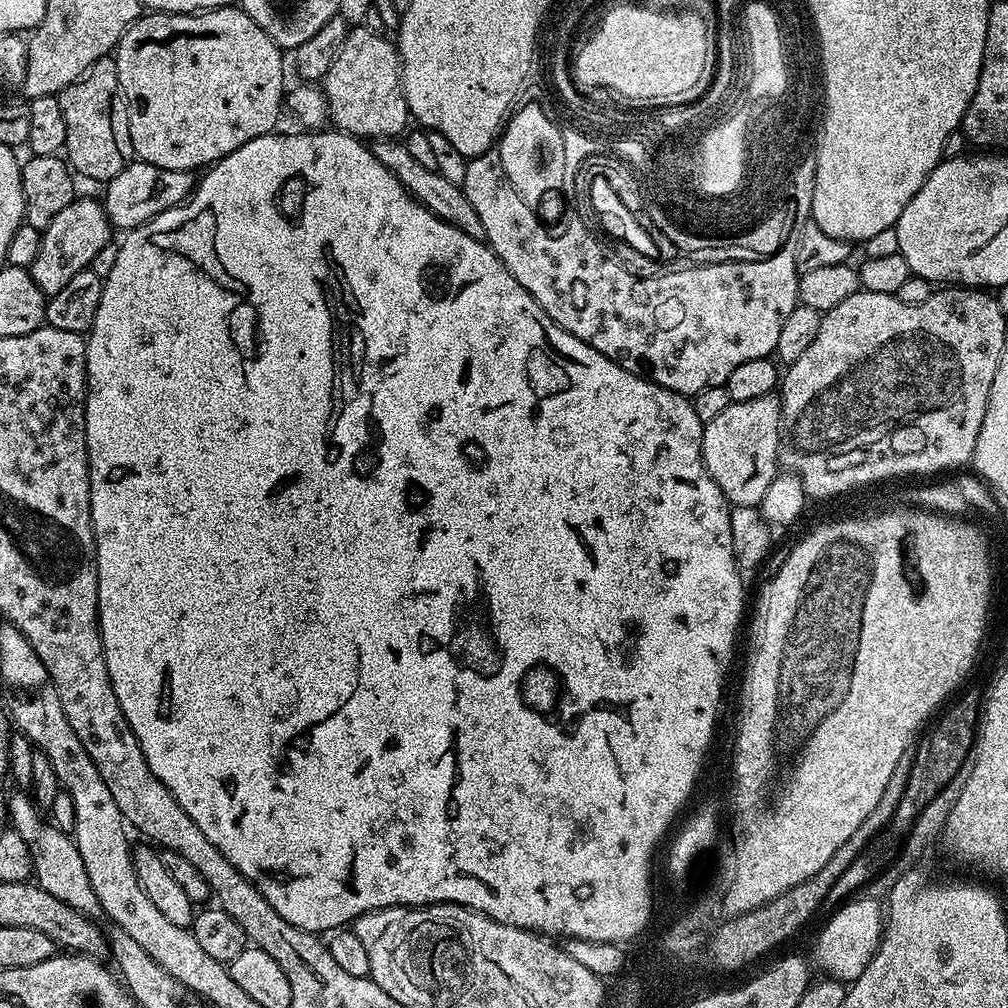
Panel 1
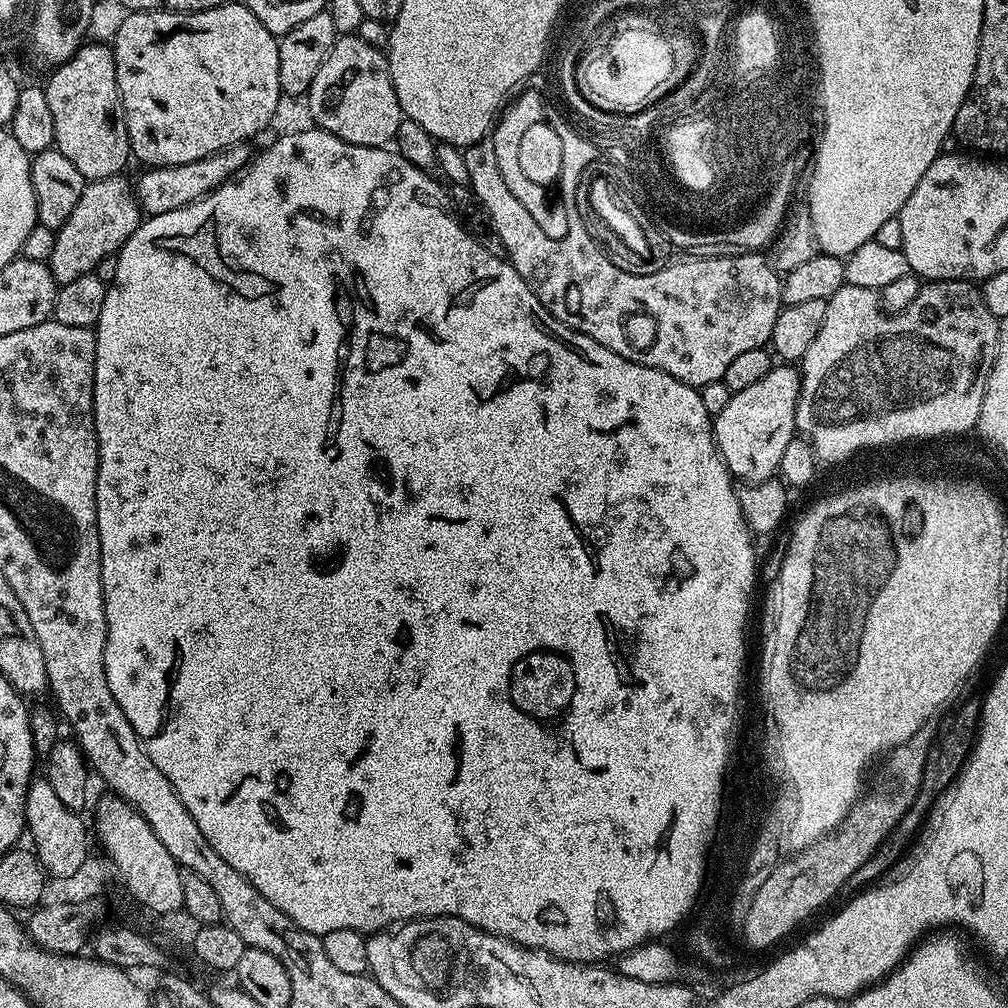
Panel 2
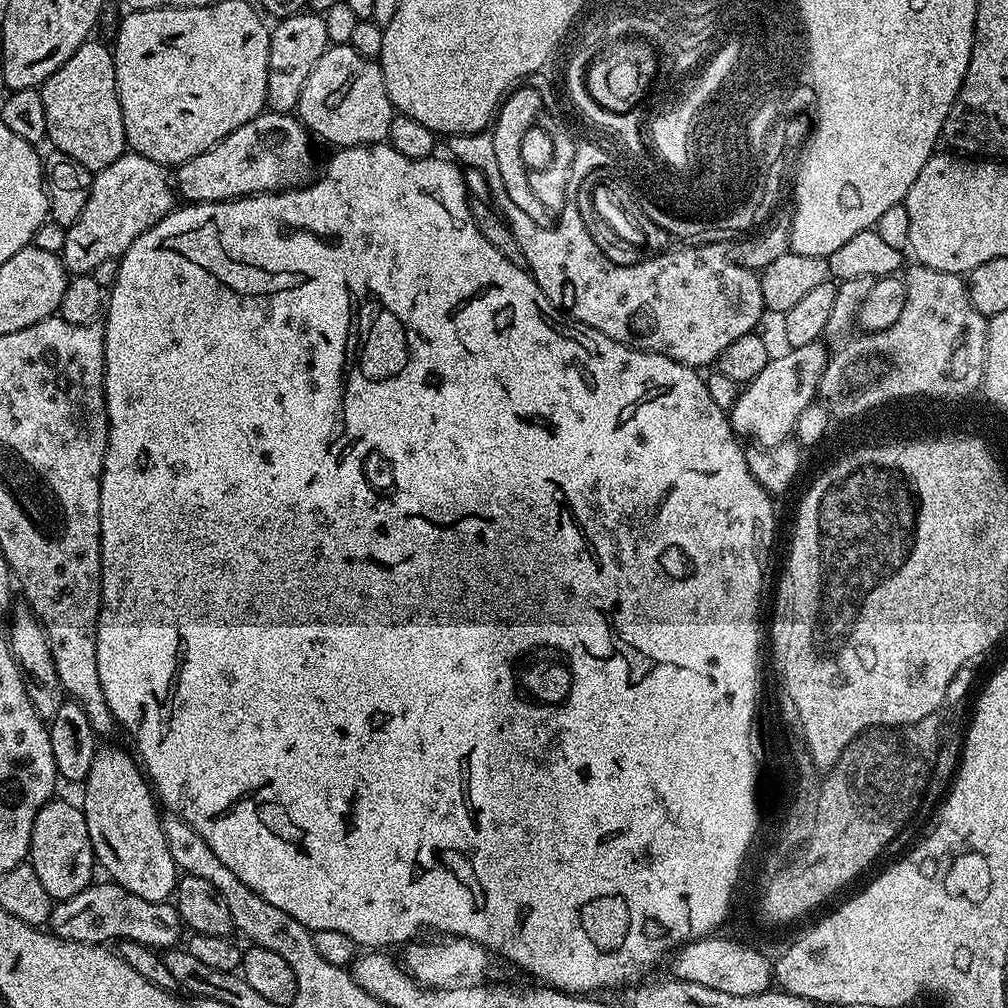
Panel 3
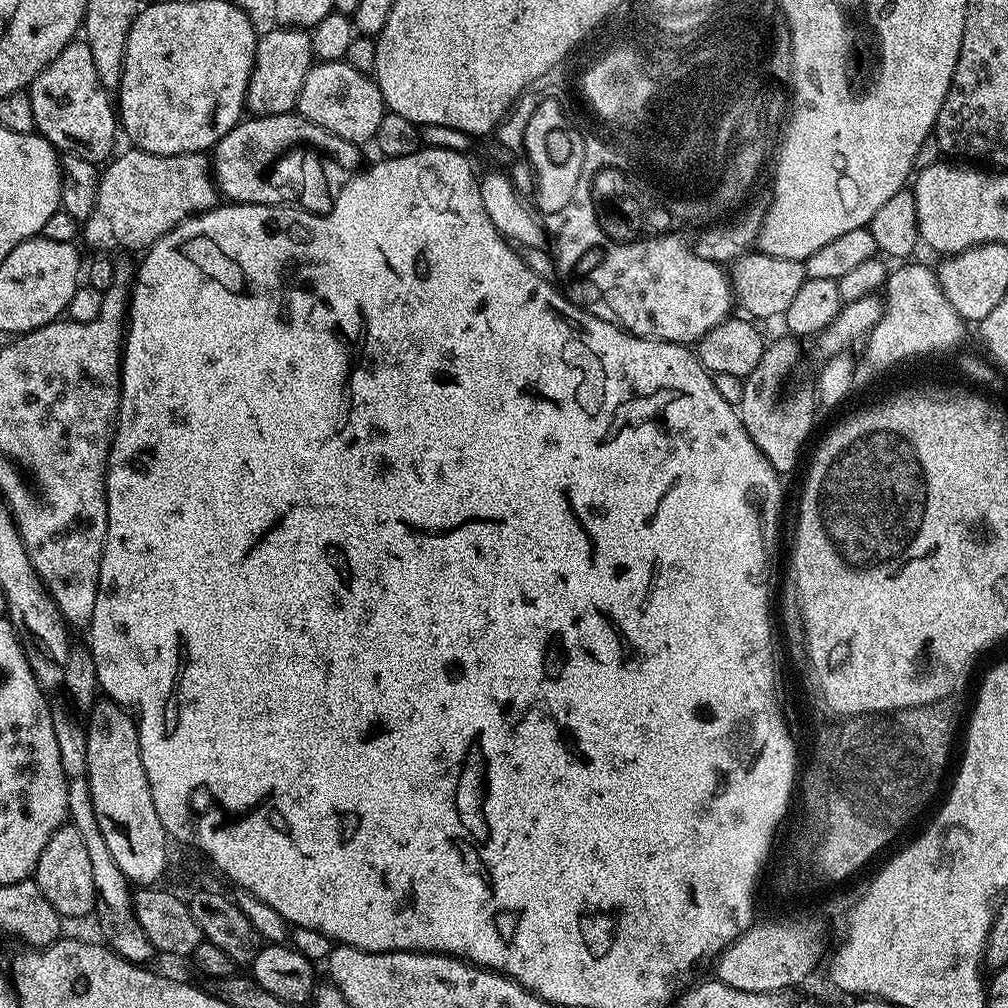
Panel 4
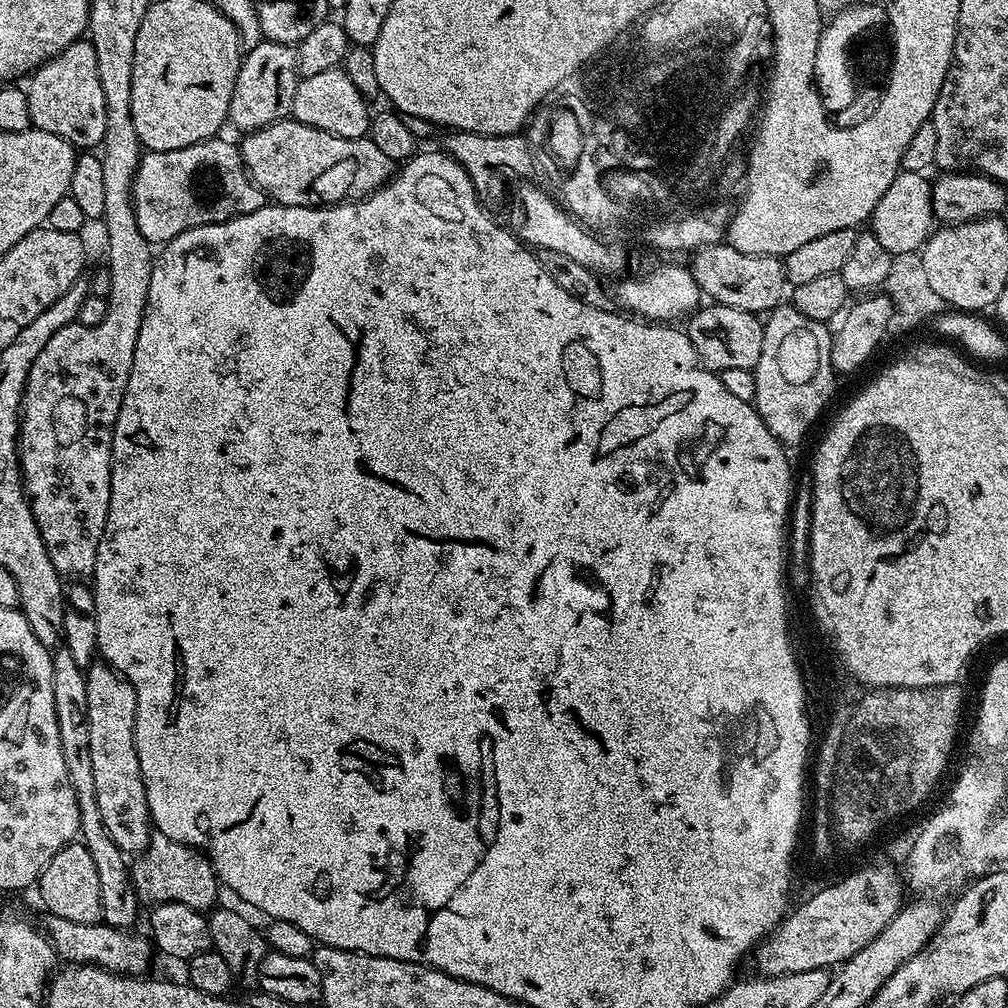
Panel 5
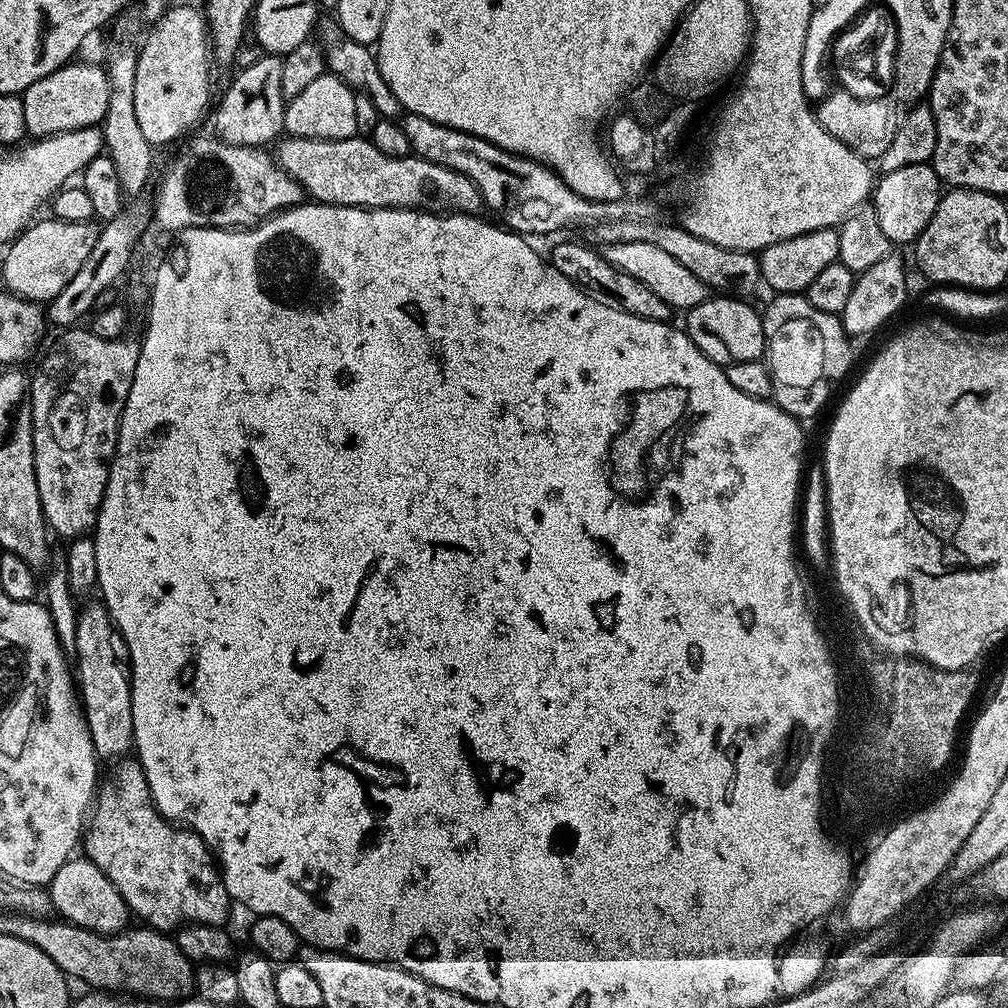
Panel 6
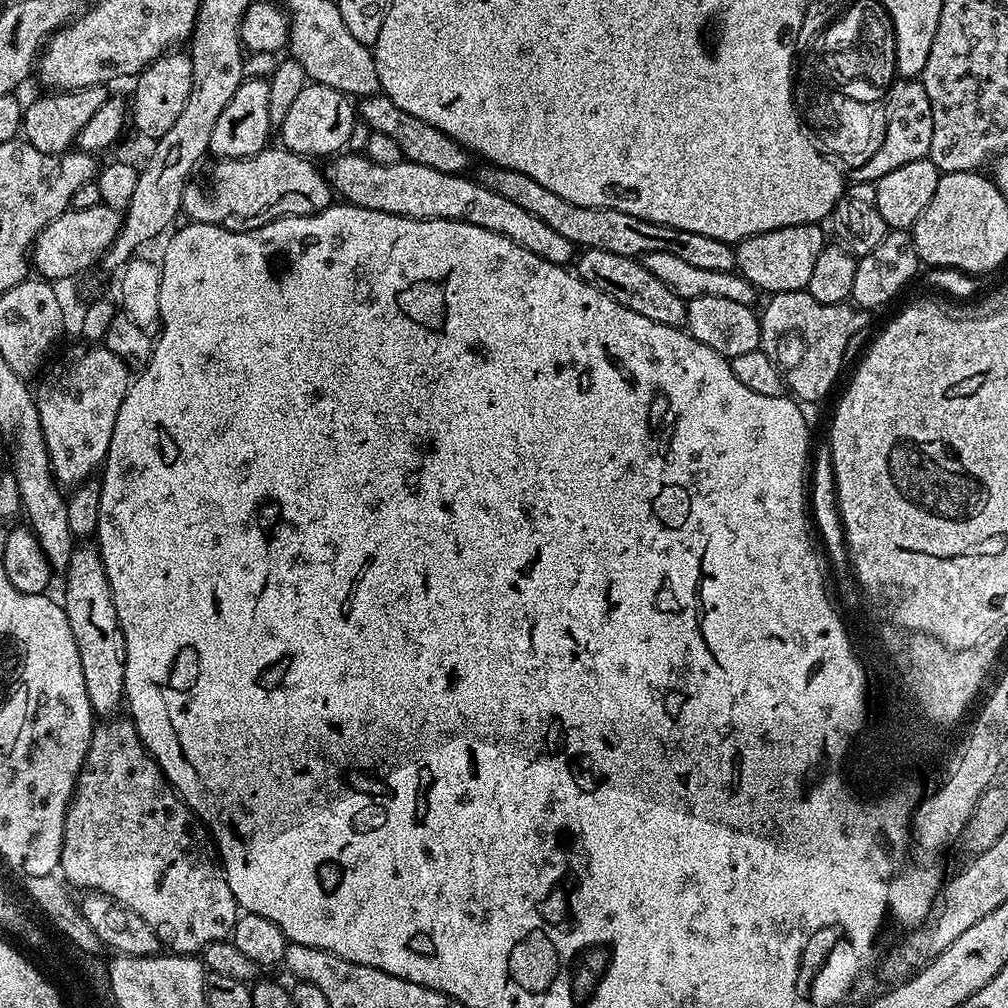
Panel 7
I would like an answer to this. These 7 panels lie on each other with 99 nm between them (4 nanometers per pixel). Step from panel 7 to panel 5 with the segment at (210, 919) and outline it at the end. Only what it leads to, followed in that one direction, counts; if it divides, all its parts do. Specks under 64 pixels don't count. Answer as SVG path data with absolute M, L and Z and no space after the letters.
M156 834L135 860L130 871L136 895L141 901L152 900L153 905L158 905L169 900L182 906L190 906L202 914L217 907L216 895L222 892L222 885L216 878L215 870L212 869L211 860L191 844L179 844Z

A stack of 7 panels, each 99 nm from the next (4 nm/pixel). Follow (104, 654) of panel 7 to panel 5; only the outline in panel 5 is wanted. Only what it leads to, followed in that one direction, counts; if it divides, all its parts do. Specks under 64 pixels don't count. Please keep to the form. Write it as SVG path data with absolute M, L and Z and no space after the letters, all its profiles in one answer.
M94 662L84 673L86 682L86 718L90 726L90 763L94 765L94 794L98 794L98 810L110 838L125 854L139 854L148 846L154 835L152 817L148 815L148 803L144 789L142 770L136 749L136 691L130 681L115 672L109 664Z

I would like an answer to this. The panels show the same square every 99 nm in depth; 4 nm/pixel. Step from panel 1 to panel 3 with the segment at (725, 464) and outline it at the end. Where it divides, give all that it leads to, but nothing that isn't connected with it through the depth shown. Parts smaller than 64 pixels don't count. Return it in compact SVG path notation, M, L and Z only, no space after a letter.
M817 342L788 348L781 356L773 355L762 374L743 385L738 402L730 413L732 430L737 437L752 440L748 442L761 448L773 448L795 433L798 414L817 399L820 379L826 370L830 352L822 345Z

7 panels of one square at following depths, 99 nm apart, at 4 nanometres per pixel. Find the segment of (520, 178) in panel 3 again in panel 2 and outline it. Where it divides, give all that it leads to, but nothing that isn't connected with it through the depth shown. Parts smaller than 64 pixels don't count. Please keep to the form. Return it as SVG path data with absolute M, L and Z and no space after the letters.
M535 87L519 91L501 111L490 134L490 139L493 142L494 154L497 156L497 167L501 171L502 178L505 180L505 185L508 187L510 194L513 194L514 198L525 207L527 219L536 228L542 230L546 237L556 241L564 238L571 213L569 209L560 206L553 211L546 196L548 194L547 189L540 184L531 182L521 169L521 165L519 165L521 139L523 139L523 135L525 135L529 127L545 121L544 103L545 101L538 94Z

